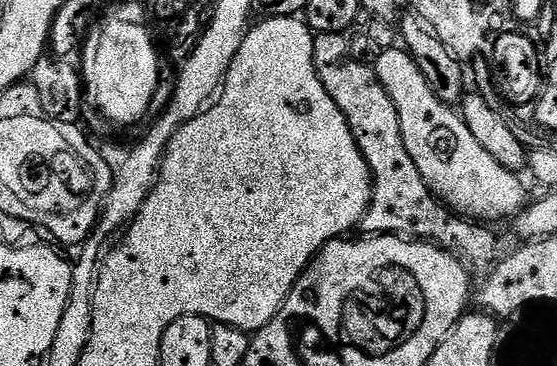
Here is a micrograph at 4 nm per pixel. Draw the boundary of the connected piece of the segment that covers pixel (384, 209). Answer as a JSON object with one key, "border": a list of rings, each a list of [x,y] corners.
{"border":[[[348,33],[317,34],[313,39],[313,63],[331,100],[335,100],[343,112],[357,147],[367,160],[369,173],[373,175],[373,199],[361,218],[360,229],[369,236],[396,234],[432,240],[470,263],[487,261],[497,242],[489,231],[492,229],[454,214],[429,191],[423,176],[419,176],[419,168],[415,168],[415,160],[411,160],[411,152],[407,152],[403,144],[399,112],[395,112],[391,96],[387,96],[368,61],[356,62],[349,58],[349,37]]]}

